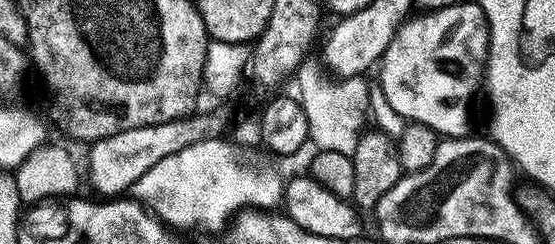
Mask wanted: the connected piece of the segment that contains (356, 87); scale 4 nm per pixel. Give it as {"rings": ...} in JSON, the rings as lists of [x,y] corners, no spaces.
{"rings":[[[310,72],[298,84],[299,90],[302,91],[300,103],[308,118],[310,140],[315,144],[315,149],[337,150],[340,154],[353,156],[356,142],[362,137],[368,124],[370,84],[362,76],[335,78],[333,75],[326,75],[328,76]]]}

